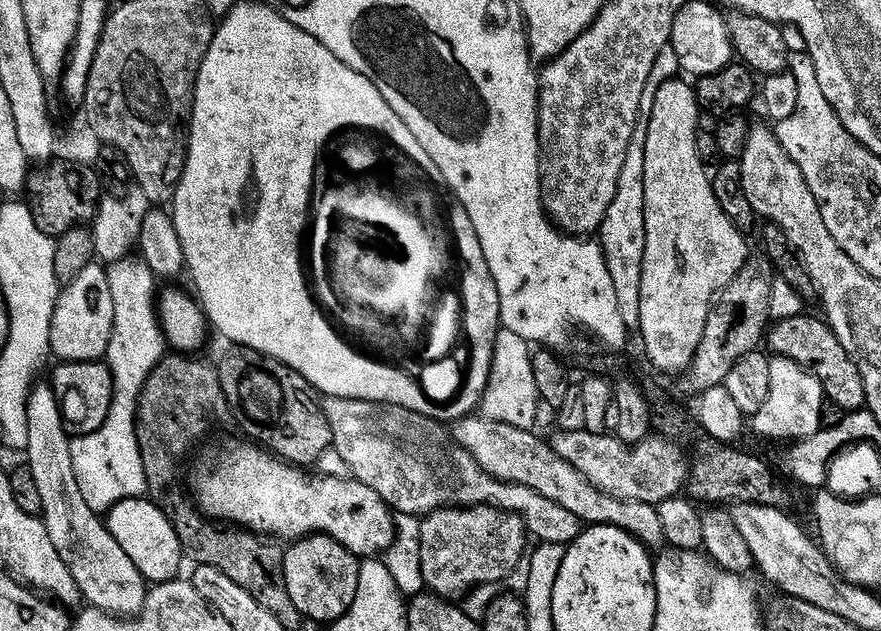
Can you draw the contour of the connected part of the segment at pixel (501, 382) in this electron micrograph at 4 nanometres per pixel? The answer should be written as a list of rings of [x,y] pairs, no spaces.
[[[501,327],[496,334],[492,351],[492,369],[488,375],[488,385],[480,399],[479,411],[486,418],[506,422],[510,426],[531,429],[536,420],[536,411],[542,408],[538,386],[534,384],[532,353],[528,341],[523,340],[514,330]]]

